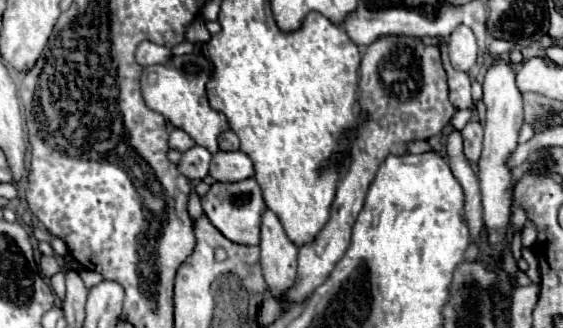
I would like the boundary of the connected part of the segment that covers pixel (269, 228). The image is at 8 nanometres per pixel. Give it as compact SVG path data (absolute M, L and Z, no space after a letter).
M269 208L261 214L261 266L273 296L289 290L297 276L297 246L285 234L279 218Z

